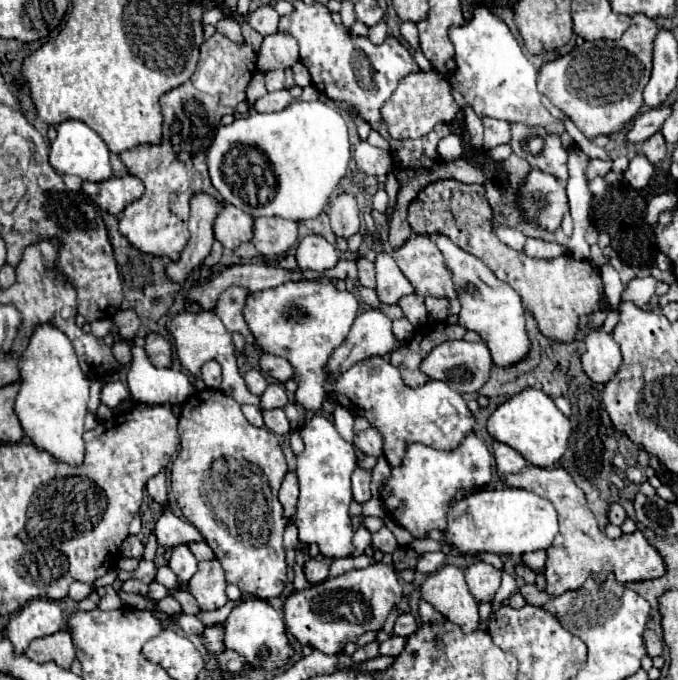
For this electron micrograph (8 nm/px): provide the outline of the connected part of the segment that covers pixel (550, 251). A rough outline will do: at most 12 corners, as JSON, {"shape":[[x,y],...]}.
{"shape":[[528,238],[524,252],[536,258],[556,258],[566,252],[556,242]]}

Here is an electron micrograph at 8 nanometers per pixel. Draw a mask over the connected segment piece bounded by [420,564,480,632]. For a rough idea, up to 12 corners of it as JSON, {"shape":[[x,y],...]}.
{"shape":[[446,564],[420,596],[464,632],[478,630],[478,602],[464,572]]}

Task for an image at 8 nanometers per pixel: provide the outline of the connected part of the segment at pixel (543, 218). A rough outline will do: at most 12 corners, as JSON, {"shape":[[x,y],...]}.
{"shape":[[532,170],[520,190],[526,216],[560,228],[568,210],[564,186]]}

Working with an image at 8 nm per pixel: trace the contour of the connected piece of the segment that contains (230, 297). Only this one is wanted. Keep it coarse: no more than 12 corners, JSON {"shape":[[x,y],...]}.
{"shape":[[226,288],[214,306],[214,314],[232,332],[242,332],[254,344],[244,322],[248,292]]}

